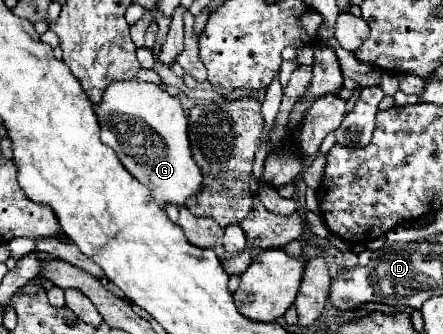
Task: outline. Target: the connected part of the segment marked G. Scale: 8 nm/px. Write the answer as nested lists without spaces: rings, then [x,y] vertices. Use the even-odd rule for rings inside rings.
[[[113,81],[103,95],[103,101],[97,107],[97,119],[101,125],[101,141],[117,153],[123,167],[145,187],[151,189],[153,199],[159,207],[165,205],[185,205],[191,197],[201,193],[203,189],[203,173],[199,165],[193,161],[189,149],[189,117],[177,97],[171,97],[163,87],[155,83],[139,83],[139,81]]]

